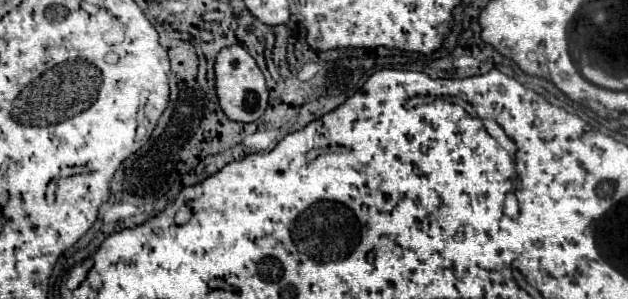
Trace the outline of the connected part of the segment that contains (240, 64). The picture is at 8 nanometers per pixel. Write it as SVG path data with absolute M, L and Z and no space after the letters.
M226 47L216 59L216 93L222 111L238 123L252 123L262 117L268 107L268 87L256 61L242 47Z

